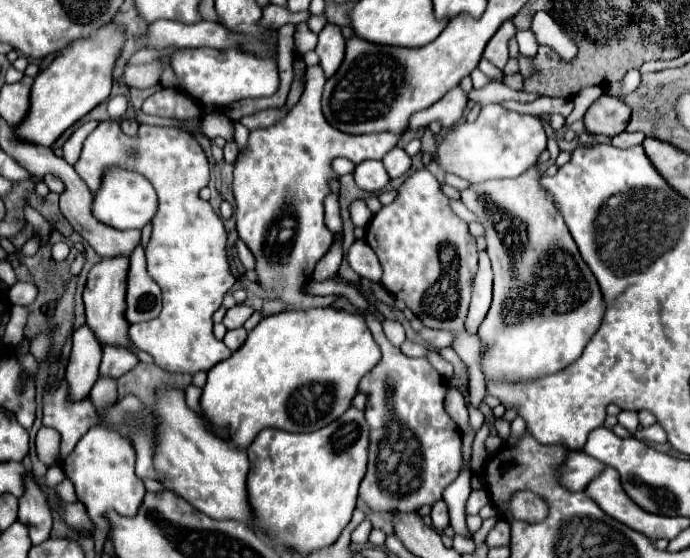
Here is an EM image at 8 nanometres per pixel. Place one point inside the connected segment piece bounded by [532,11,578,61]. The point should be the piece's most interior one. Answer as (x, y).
(548, 32)

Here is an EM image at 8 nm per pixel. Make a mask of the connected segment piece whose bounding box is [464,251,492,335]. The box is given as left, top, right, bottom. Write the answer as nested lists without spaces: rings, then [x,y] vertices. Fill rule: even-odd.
[[[480,251],[478,255],[478,271],[474,275],[472,283],[472,301],[468,309],[468,317],[464,321],[464,329],[474,335],[478,331],[478,325],[482,323],[484,315],[488,313],[492,301],[492,269],[490,269],[490,259],[486,251]]]

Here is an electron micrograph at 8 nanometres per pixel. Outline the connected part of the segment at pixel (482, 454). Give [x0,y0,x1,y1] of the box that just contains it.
[471,419,489,473]

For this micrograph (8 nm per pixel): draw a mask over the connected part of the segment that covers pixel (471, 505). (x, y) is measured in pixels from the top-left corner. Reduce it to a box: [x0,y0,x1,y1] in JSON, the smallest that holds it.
[466,489,490,514]

